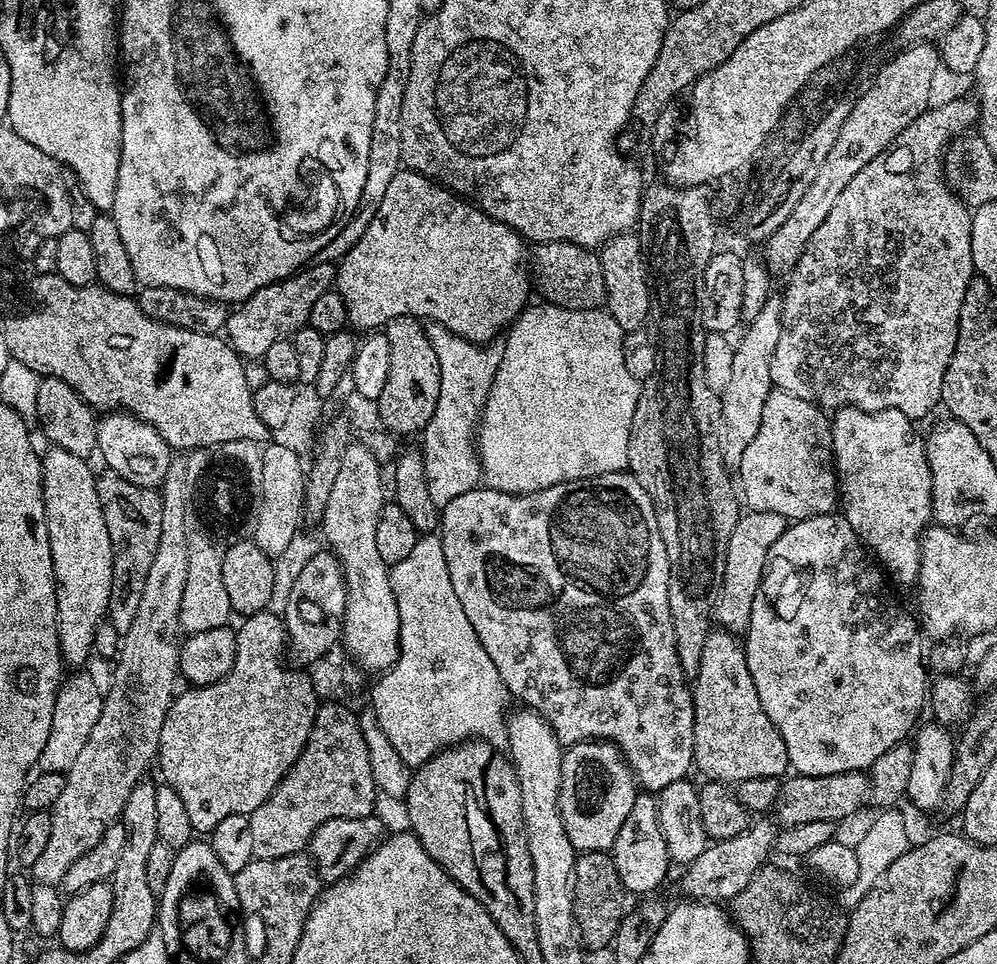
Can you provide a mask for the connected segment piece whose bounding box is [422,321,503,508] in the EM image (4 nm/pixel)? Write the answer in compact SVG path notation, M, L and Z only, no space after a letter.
M432 321L427 323L426 331L434 354L438 357L439 398L434 416L422 433L422 451L430 498L437 507L443 508L460 494L477 487L481 481L479 457L474 447L475 431L479 425L480 412L489 396L503 347L498 344L482 347L454 335L448 328Z

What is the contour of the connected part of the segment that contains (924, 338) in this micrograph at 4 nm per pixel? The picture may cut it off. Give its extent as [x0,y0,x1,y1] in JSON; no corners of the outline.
[770,98,980,422]

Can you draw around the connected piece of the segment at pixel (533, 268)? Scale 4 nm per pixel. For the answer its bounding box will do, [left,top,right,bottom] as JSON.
[530,242,606,310]

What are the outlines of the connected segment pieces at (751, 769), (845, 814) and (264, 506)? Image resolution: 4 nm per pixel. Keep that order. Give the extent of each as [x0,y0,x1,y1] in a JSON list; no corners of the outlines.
[[691,630,789,786],[774,772,870,826],[252,442,306,558]]

